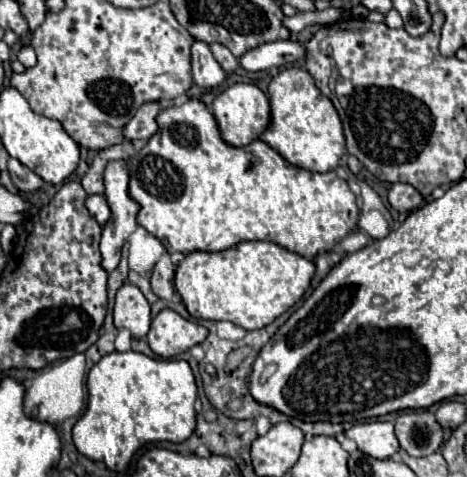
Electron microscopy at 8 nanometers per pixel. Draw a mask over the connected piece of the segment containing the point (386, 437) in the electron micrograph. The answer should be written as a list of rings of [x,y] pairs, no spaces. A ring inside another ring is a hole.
[[[385,420],[375,422],[363,422],[355,424],[349,430],[345,430],[345,436],[351,438],[357,448],[373,458],[391,458],[399,450],[399,442],[393,432],[393,424]]]

